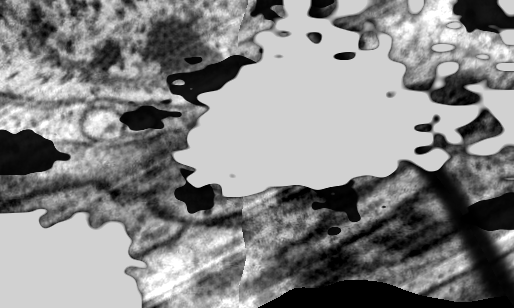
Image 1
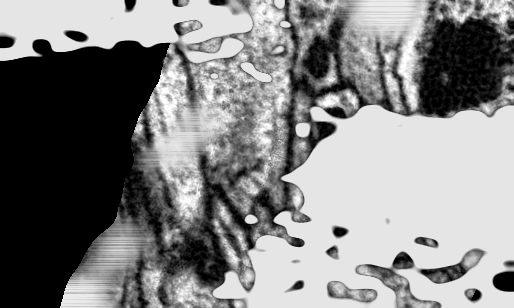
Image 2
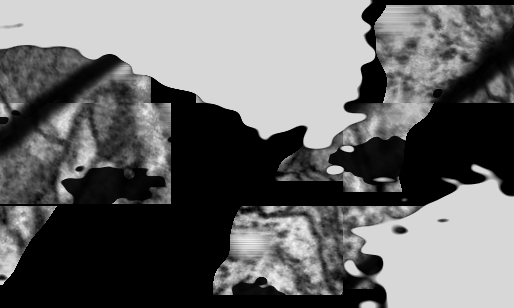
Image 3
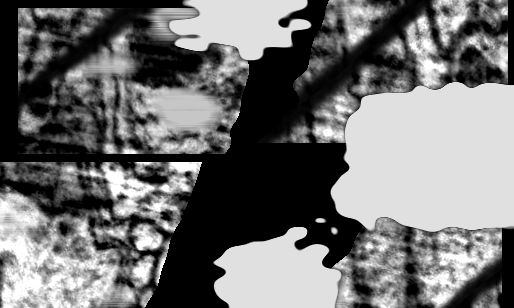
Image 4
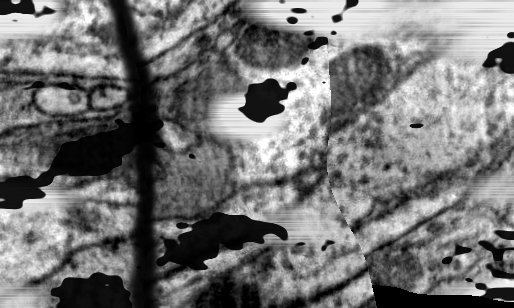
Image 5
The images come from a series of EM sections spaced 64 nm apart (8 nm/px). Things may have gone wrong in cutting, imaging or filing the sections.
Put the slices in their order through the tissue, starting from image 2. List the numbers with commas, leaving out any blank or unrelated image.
2, 4, 1, 3, 5

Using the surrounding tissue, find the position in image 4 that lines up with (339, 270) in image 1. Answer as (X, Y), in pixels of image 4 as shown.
(379, 285)

